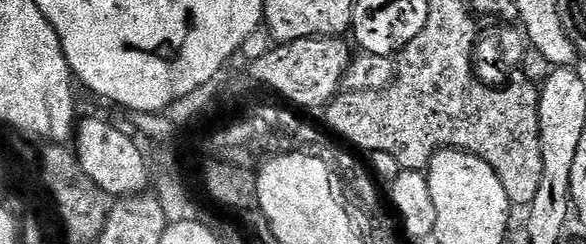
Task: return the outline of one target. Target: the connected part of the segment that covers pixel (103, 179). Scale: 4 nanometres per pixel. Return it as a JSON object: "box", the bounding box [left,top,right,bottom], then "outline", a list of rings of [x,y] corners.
{"box":[75,117,151,199],"outline":[[[89,117],[85,122],[82,120],[75,129],[75,152],[77,161],[91,175],[91,179],[108,193],[110,198],[120,199],[130,195],[136,195],[146,188],[151,181],[151,169],[145,166],[145,157],[141,149],[121,129],[100,121],[97,117]]]}

